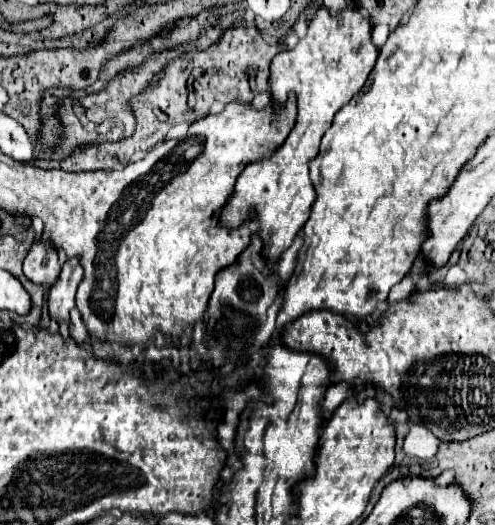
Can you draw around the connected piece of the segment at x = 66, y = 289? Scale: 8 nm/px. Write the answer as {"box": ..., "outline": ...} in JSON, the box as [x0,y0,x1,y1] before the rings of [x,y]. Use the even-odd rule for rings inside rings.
{"box":[48,256,82,324],"outline":[[[72,256],[62,264],[62,272],[48,292],[48,310],[58,324],[70,322],[68,312],[76,306],[74,300],[80,280],[82,280],[82,266],[78,256]]]}

